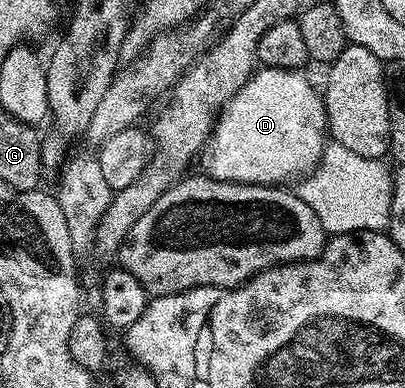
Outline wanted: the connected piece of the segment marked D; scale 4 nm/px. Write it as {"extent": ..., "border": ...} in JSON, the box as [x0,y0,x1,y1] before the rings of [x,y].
{"extent":[203,66,327,185],"border":[[[267,66],[254,70],[249,80],[225,102],[216,116],[212,134],[203,151],[204,170],[209,178],[227,183],[285,185],[288,179],[296,180],[312,172],[325,151],[327,124],[322,92],[313,88],[305,73],[301,69],[288,71]]]}

